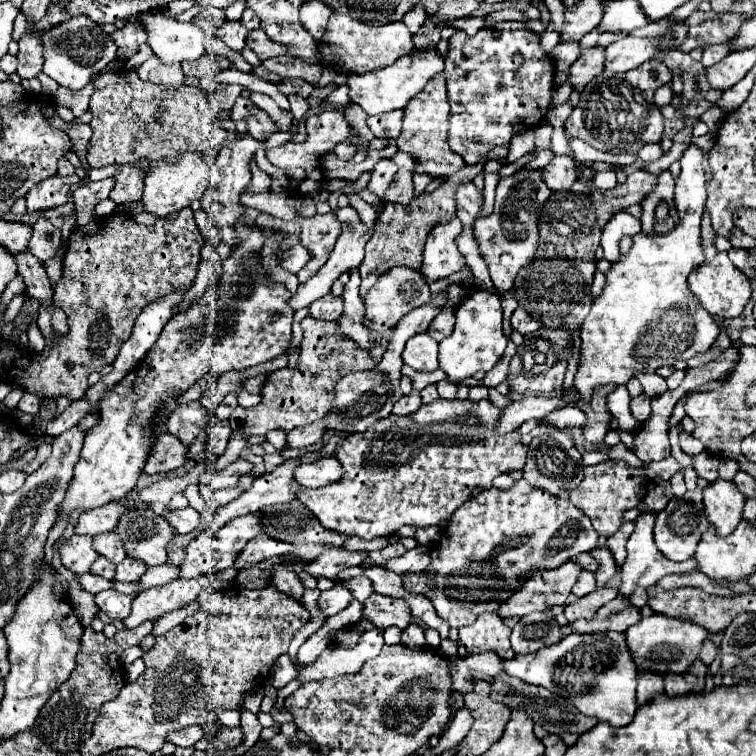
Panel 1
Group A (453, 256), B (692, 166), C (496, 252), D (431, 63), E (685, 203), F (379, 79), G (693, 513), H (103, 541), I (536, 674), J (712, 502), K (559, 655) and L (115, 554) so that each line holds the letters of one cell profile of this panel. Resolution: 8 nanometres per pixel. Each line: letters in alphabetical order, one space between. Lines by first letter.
A
B E
C
D F
G
H L
I K
J

